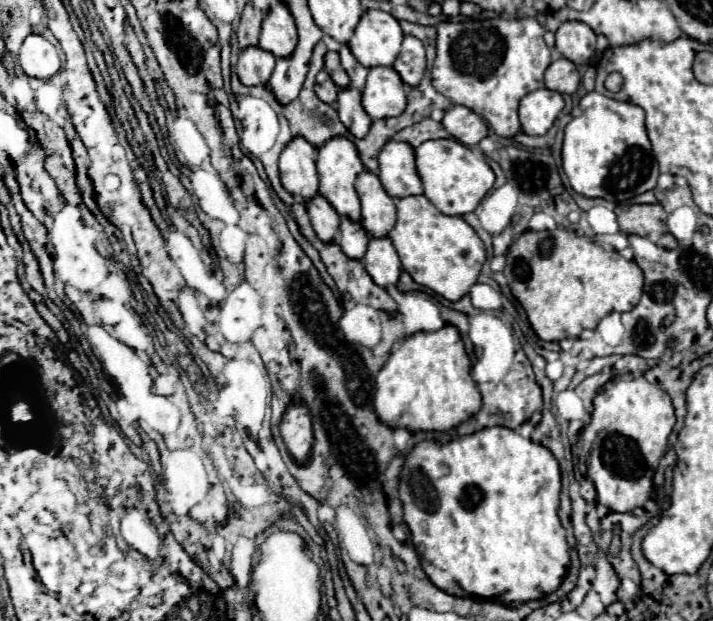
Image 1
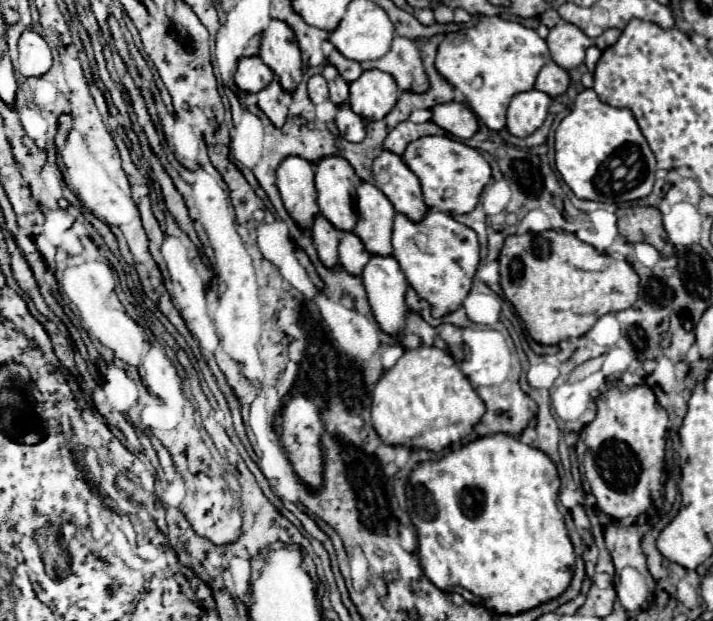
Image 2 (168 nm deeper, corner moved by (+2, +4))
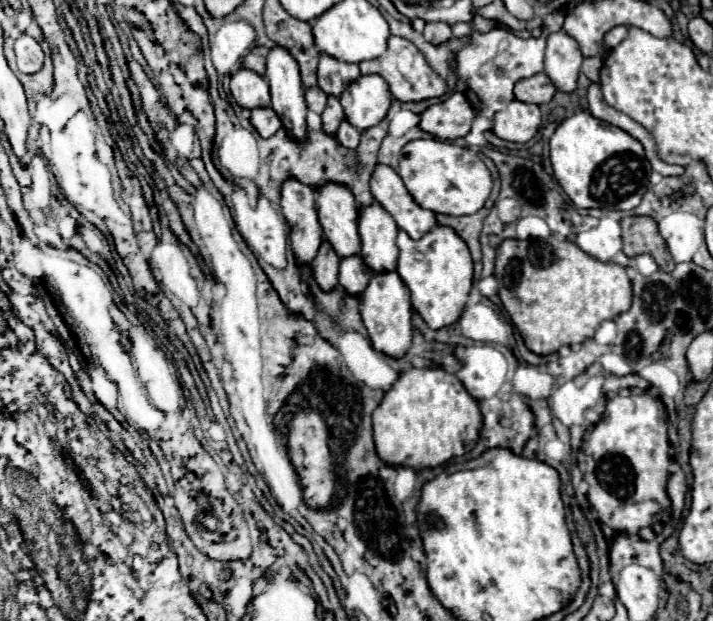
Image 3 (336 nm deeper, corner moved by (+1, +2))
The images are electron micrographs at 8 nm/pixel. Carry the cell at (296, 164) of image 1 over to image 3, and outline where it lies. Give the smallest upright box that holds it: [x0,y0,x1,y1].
[282,179,322,263]

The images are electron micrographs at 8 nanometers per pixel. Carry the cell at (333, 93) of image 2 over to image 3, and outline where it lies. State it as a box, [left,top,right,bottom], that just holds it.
[322,95,344,135]

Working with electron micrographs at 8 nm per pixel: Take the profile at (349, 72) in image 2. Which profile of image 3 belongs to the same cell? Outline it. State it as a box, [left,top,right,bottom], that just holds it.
[316,55,360,97]

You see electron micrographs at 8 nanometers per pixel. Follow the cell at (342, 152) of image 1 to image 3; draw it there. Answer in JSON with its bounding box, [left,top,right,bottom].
[318,183,360,257]

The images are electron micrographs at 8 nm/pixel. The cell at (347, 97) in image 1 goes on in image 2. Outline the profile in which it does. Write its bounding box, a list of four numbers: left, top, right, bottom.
[335,103,365,143]

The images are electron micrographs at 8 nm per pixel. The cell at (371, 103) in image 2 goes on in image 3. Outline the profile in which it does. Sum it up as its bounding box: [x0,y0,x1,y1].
[340,75,392,131]

